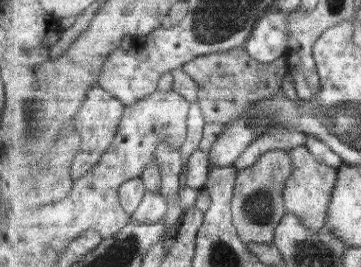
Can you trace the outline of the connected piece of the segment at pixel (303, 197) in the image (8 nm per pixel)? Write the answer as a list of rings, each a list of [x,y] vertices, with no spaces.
[[[308,145],[298,146],[292,149],[292,153],[294,154],[297,168],[296,174],[289,179],[286,190],[289,210],[302,216],[302,219],[311,228],[314,228],[315,232],[321,232],[321,229],[328,226],[334,194],[336,194],[338,184],[340,183],[340,170],[330,164],[321,162]]]

